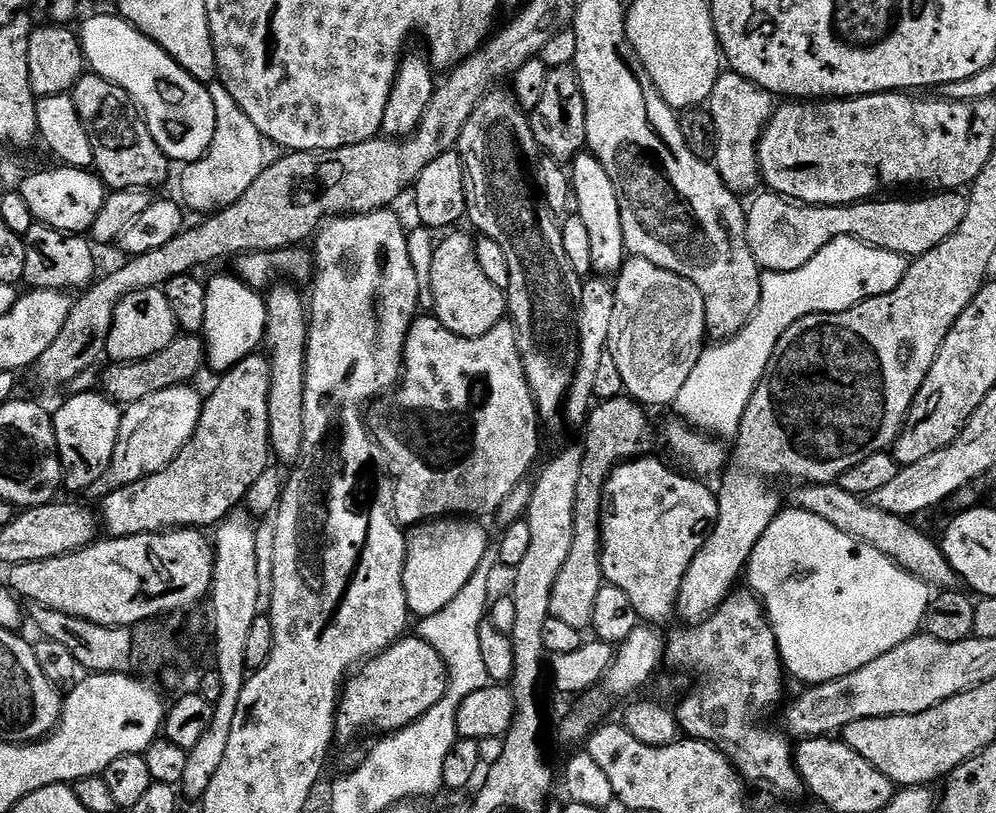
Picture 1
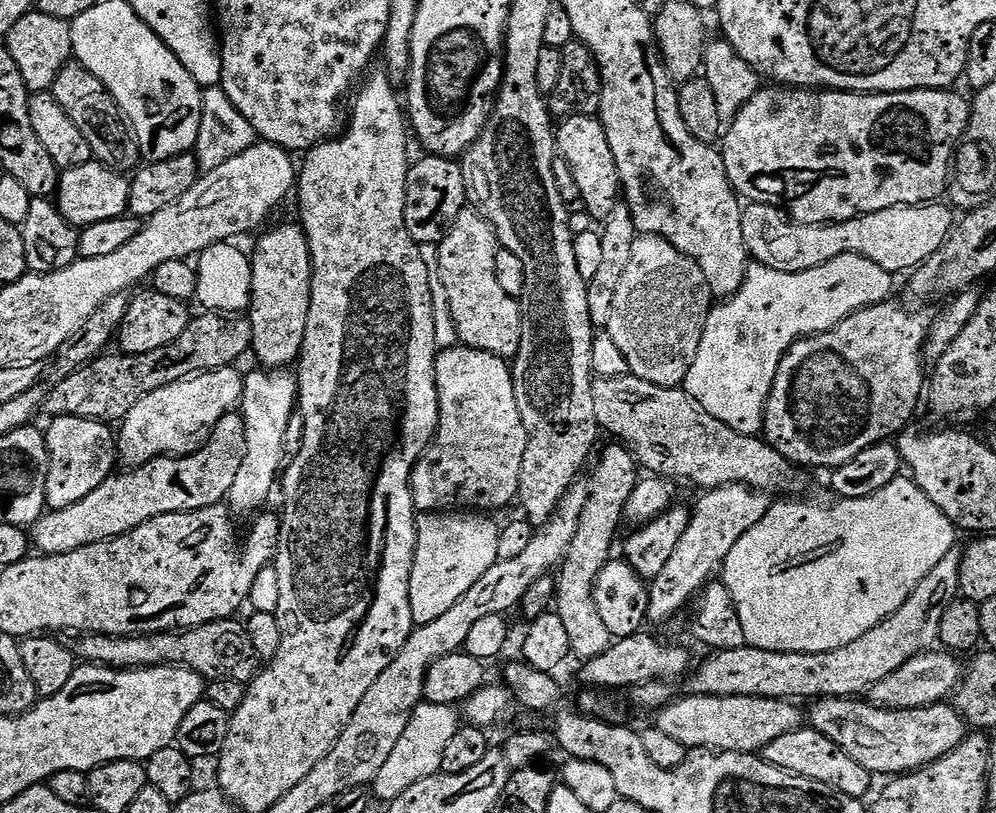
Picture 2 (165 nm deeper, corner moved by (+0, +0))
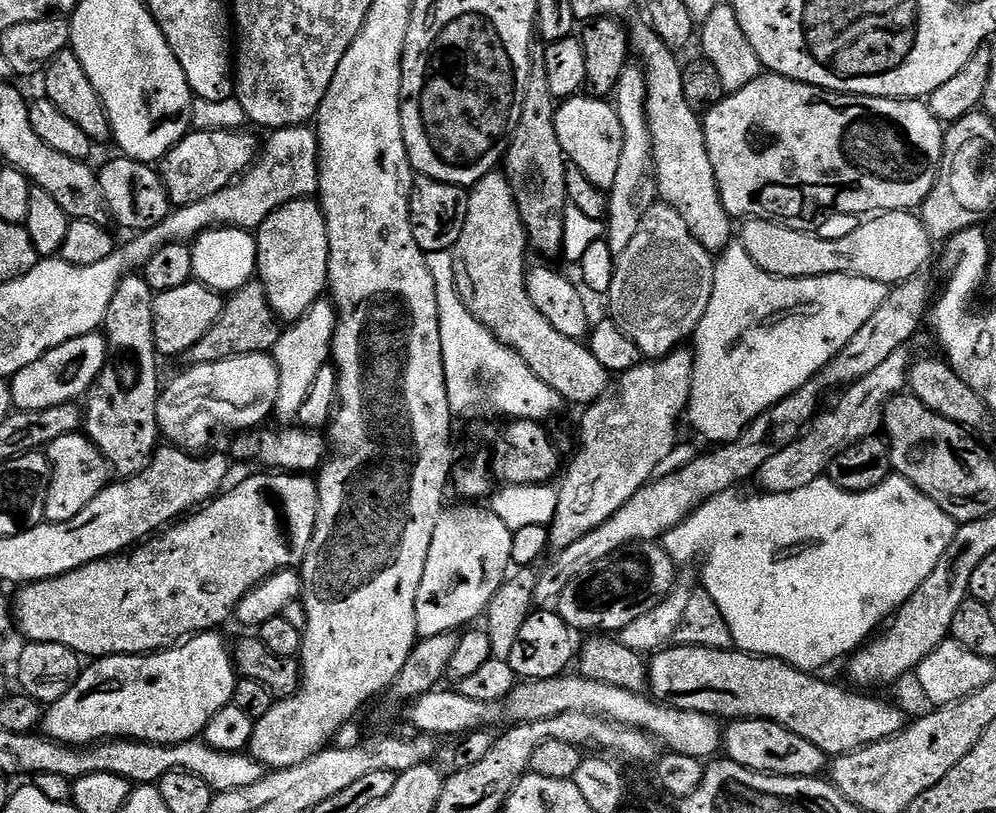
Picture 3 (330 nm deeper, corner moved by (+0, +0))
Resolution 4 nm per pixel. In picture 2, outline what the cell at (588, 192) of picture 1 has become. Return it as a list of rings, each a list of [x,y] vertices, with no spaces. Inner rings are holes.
[[[575,116],[563,121],[555,129],[555,133],[559,159],[570,162],[574,182],[578,182],[583,211],[587,212],[593,221],[607,220],[621,199],[622,189],[618,166],[614,162],[614,150],[610,150],[610,138],[606,138],[602,122],[596,116]]]

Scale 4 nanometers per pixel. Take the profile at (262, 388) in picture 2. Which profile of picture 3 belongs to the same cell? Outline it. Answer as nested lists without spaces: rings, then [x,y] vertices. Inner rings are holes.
[[[321,298],[314,302],[314,306],[310,306],[310,310],[306,314],[302,314],[300,320],[294,321],[292,324],[287,325],[281,331],[278,342],[271,350],[271,358],[278,366],[278,398],[276,399],[276,410],[274,413],[275,419],[280,419],[280,422],[292,422],[297,419],[299,410],[302,408],[302,404],[306,401],[307,395],[310,394],[312,385],[314,385],[314,380],[318,375],[318,372],[322,370],[324,365],[329,363],[330,357],[332,355],[332,339],[334,338],[334,330],[336,329],[336,306],[332,303],[331,299]]]

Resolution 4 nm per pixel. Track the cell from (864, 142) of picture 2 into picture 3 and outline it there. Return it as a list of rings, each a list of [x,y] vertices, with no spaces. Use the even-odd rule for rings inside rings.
[[[762,74],[754,82],[750,82],[750,86],[746,86],[742,90],[725,95],[724,99],[719,100],[713,108],[709,108],[703,113],[702,123],[704,125],[704,142],[706,150],[710,158],[710,166],[714,172],[718,194],[722,200],[722,206],[728,211],[728,215],[733,218],[751,218],[754,220],[775,220],[785,226],[795,225],[796,220],[800,220],[803,216],[816,216],[819,212],[836,212],[840,211],[844,216],[860,216],[856,218],[864,218],[869,214],[879,214],[882,212],[903,212],[905,210],[919,209],[926,197],[932,193],[932,189],[936,187],[936,177],[940,166],[940,155],[944,152],[944,134],[946,131],[945,125],[940,123],[940,119],[928,109],[927,103],[923,99],[917,98],[914,100],[891,100],[885,96],[851,96],[849,92],[828,92],[825,88],[815,88],[809,84],[803,84],[797,80],[791,80],[785,76],[777,76],[775,74]]]

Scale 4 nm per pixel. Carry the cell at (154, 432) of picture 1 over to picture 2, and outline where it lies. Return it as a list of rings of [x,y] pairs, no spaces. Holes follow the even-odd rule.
[[[235,367],[219,368],[213,372],[201,372],[198,376],[187,376],[185,380],[174,382],[170,386],[162,386],[162,390],[154,390],[154,394],[146,394],[130,414],[126,414],[118,428],[116,436],[116,454],[121,465],[128,470],[141,468],[151,460],[161,458],[179,458],[191,456],[203,448],[213,428],[223,416],[227,416],[239,405],[244,393],[244,376],[236,373]]]

